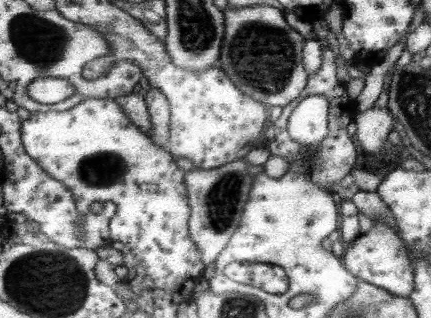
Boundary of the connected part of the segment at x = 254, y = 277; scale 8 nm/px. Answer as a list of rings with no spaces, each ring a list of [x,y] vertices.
[[[234,262],[225,274],[235,283],[244,283],[264,292],[282,295],[289,291],[289,275],[282,267],[268,263]]]

